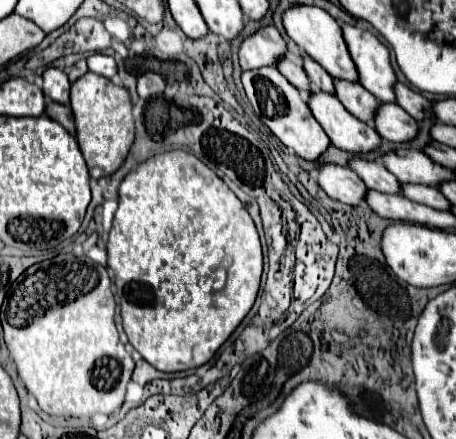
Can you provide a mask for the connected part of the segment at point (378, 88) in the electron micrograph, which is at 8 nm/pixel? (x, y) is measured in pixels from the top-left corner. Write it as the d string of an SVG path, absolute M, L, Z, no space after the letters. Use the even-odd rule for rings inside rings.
M342 24L342 34L358 70L358 82L380 102L394 102L392 86L396 76L390 66L388 48L372 32L352 24Z

